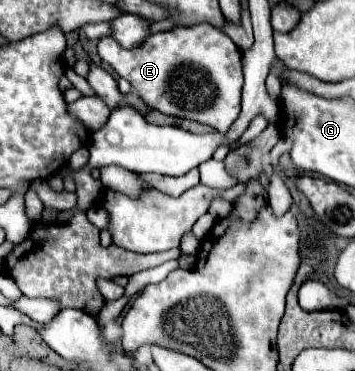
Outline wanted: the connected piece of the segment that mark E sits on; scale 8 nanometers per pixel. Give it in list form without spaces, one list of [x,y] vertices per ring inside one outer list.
[[[209,23],[195,27],[175,27],[151,35],[137,49],[123,49],[113,37],[103,37],[97,47],[119,77],[127,79],[141,99],[165,115],[193,119],[227,133],[241,111],[241,51],[223,31]]]

